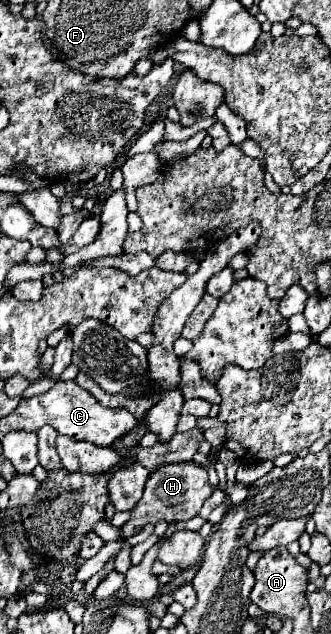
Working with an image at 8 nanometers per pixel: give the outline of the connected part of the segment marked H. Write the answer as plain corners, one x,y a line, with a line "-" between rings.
170,463
170,465
160,465
148,475
142,499
130,509
130,521
126,521
118,531
124,539
132,537
138,527
144,527
148,523
158,523
158,521
186,521
198,515
204,499
212,495
212,487
208,483
208,473
204,467
196,463

